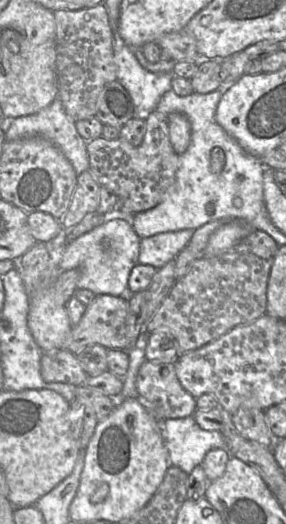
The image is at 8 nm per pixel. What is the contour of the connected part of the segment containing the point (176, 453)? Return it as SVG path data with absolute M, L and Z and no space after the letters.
M193 415L184 418L165 419L161 434L168 450L171 464L188 475L201 465L205 455L212 449L227 450L227 443L221 431L203 430Z

